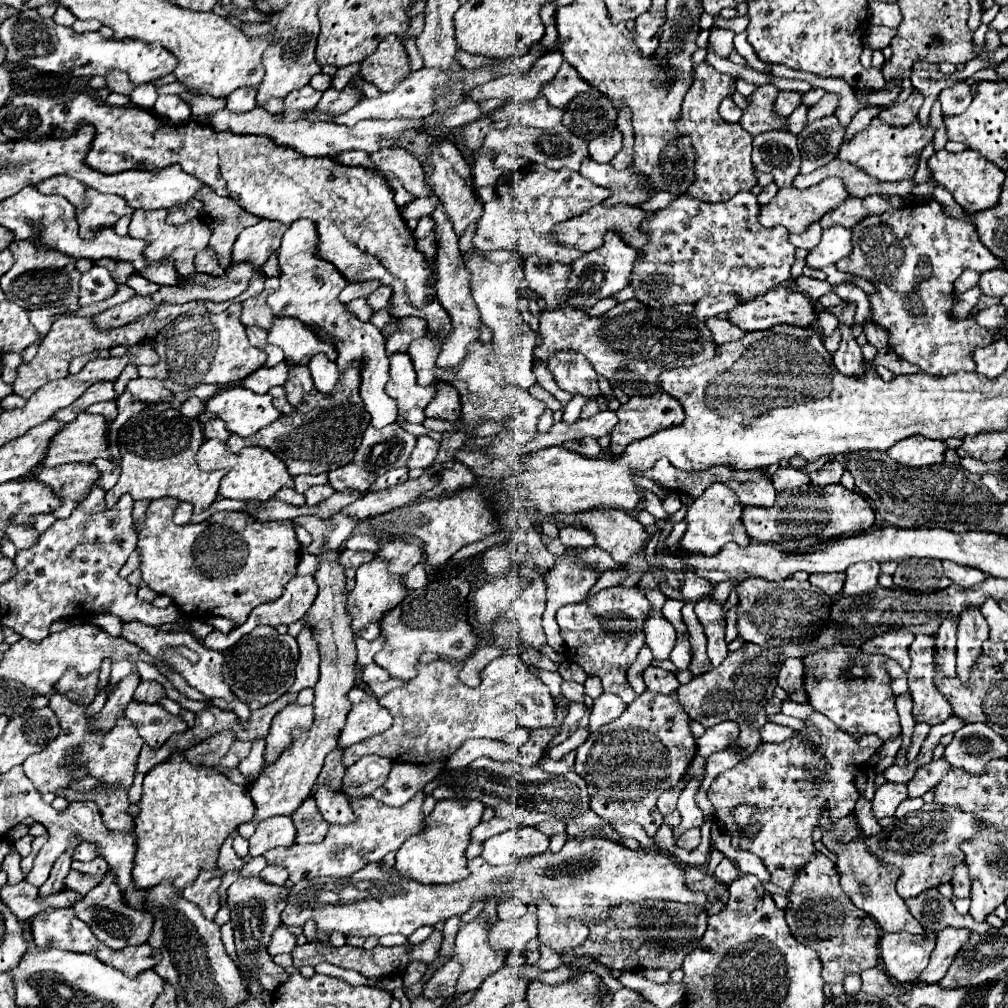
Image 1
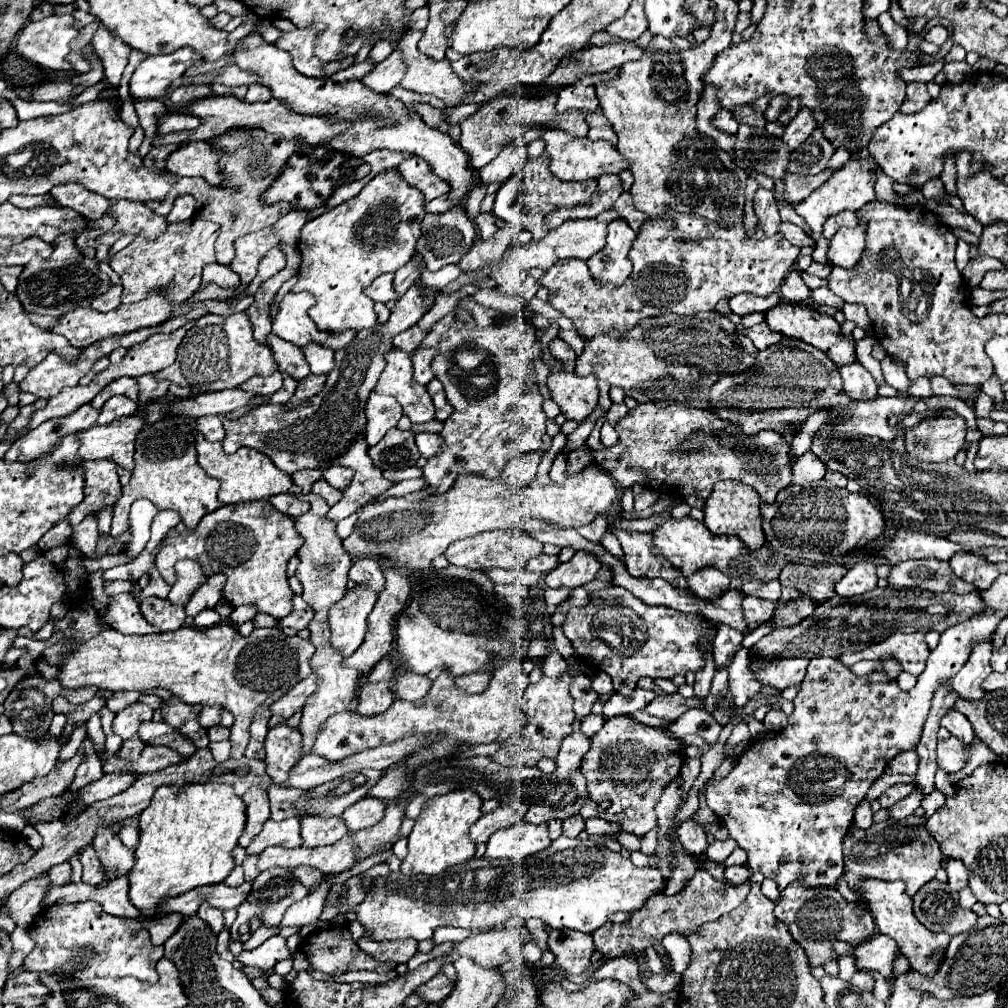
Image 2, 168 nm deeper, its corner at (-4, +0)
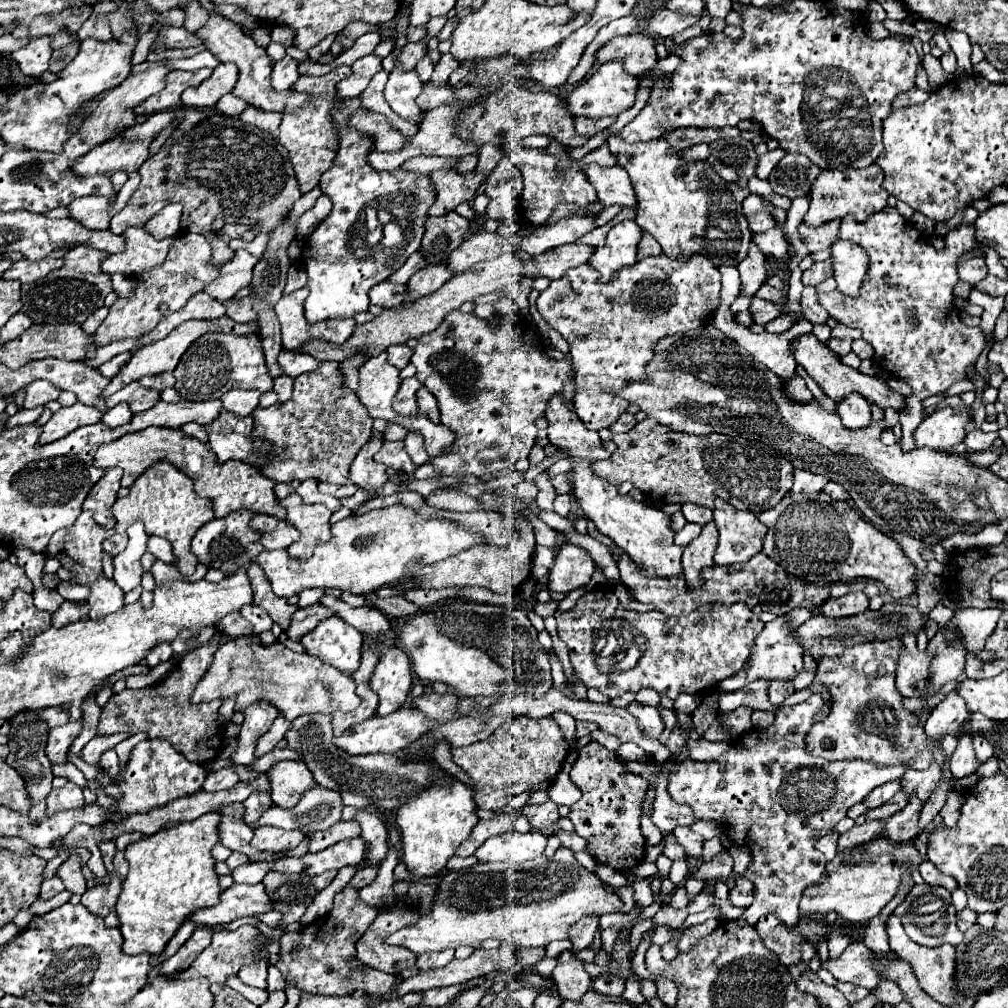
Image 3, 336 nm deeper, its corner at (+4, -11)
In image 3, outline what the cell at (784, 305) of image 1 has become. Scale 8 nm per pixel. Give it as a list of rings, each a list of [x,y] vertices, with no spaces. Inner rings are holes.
[[[808,333],[808,335],[802,335],[800,339],[796,339],[796,343],[792,343],[792,353],[794,353],[794,359],[798,365],[802,365],[808,375],[820,385],[820,389],[832,397],[834,401],[840,401],[842,397],[846,397],[848,393],[860,393],[864,395],[868,401],[876,403],[878,407],[886,409],[886,407],[892,407],[892,409],[902,409],[904,407],[904,397],[896,391],[892,391],[888,387],[886,381],[882,381],[880,377],[868,377],[868,375],[862,375],[858,369],[852,369],[848,365],[844,365],[838,357],[838,353],[834,353],[826,343],[818,341],[816,335]]]

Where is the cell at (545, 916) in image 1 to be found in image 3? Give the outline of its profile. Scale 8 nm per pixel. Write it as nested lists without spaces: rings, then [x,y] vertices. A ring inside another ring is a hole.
[[[564,951],[558,957],[552,979],[558,987],[558,995],[570,1001],[578,1001],[592,985],[592,977],[588,975],[584,961],[580,961],[572,951]]]

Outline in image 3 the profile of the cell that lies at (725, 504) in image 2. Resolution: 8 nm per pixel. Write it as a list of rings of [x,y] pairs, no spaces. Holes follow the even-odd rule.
[[[716,499],[714,523],[718,529],[716,565],[744,563],[762,551],[762,537],[768,529],[752,511],[738,511],[728,501]]]

